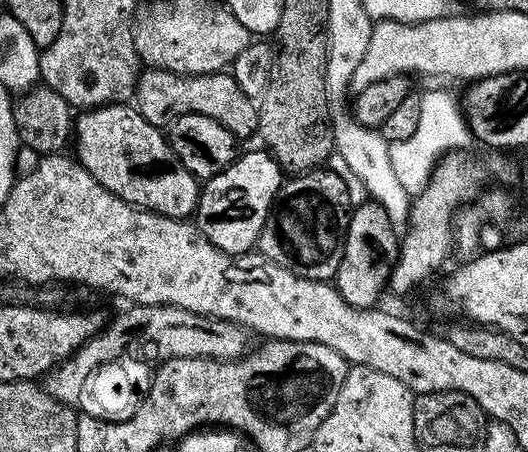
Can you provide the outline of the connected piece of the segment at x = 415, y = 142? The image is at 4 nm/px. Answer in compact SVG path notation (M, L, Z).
M433 89L430 93L422 92L420 99L419 127L415 130L415 135L406 141L395 141L390 144L391 164L395 169L396 178L410 195L425 190L433 168L445 154L468 150L468 145L474 144L475 141L458 98L456 101L451 94L444 93L441 89Z

